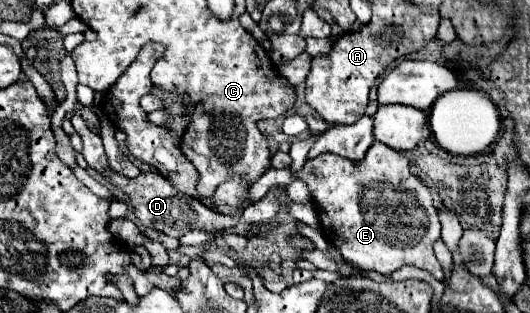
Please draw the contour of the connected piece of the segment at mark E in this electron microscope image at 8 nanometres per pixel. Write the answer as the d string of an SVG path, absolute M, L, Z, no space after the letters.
M375 141L363 161L349 161L333 153L323 153L305 163L301 169L301 179L305 179L309 193L313 195L313 205L319 215L319 225L323 237L339 249L339 253L361 267L363 271L377 271L381 275L389 275L403 265L413 265L429 271L437 281L443 281L443 269L433 253L433 243L439 237L441 225L437 219L437 207L431 191L411 175L409 161L397 153L395 149L385 147L381 141Z

